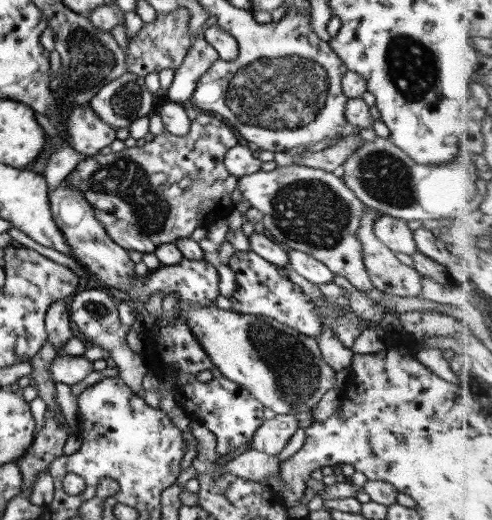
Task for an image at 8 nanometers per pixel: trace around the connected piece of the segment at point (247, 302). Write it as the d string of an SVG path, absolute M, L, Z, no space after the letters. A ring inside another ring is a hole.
M236 251L227 264L237 275L236 291L229 297L233 309L241 314L265 315L285 323L303 335L318 339L323 333L321 317L317 315L317 307L302 290L291 283L284 272L285 267L273 265L254 251Z

